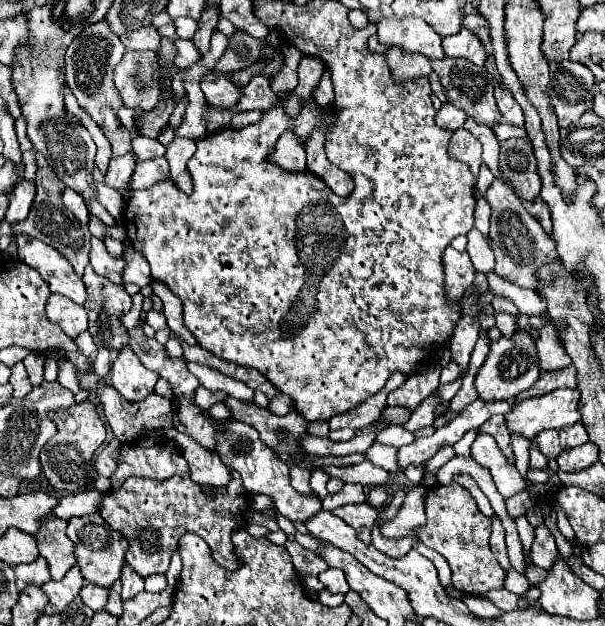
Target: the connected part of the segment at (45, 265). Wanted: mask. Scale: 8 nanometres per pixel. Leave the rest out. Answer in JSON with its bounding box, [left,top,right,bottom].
[17,235,85,305]

